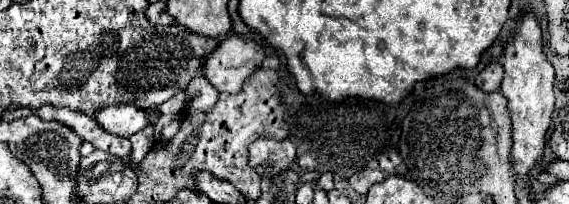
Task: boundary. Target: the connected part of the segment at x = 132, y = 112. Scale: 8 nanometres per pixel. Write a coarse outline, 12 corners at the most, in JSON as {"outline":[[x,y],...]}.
{"outline":[[115,105],[95,119],[121,137],[149,125],[149,111]]}

